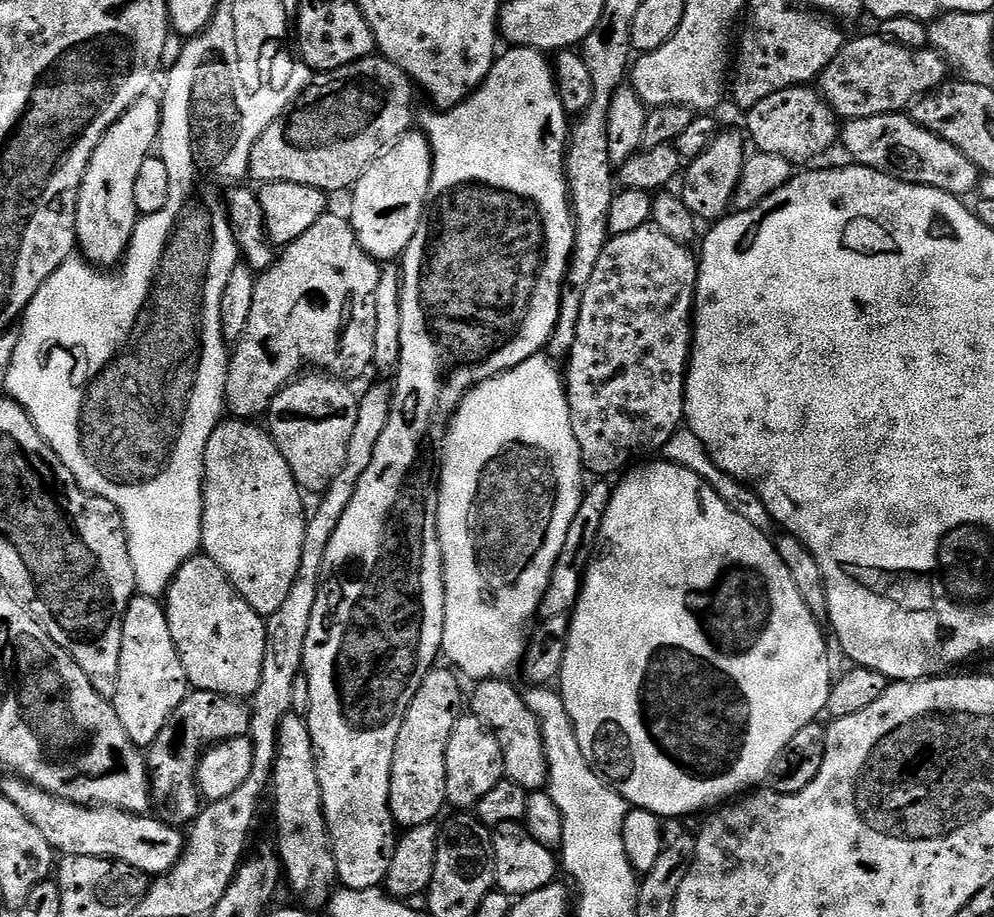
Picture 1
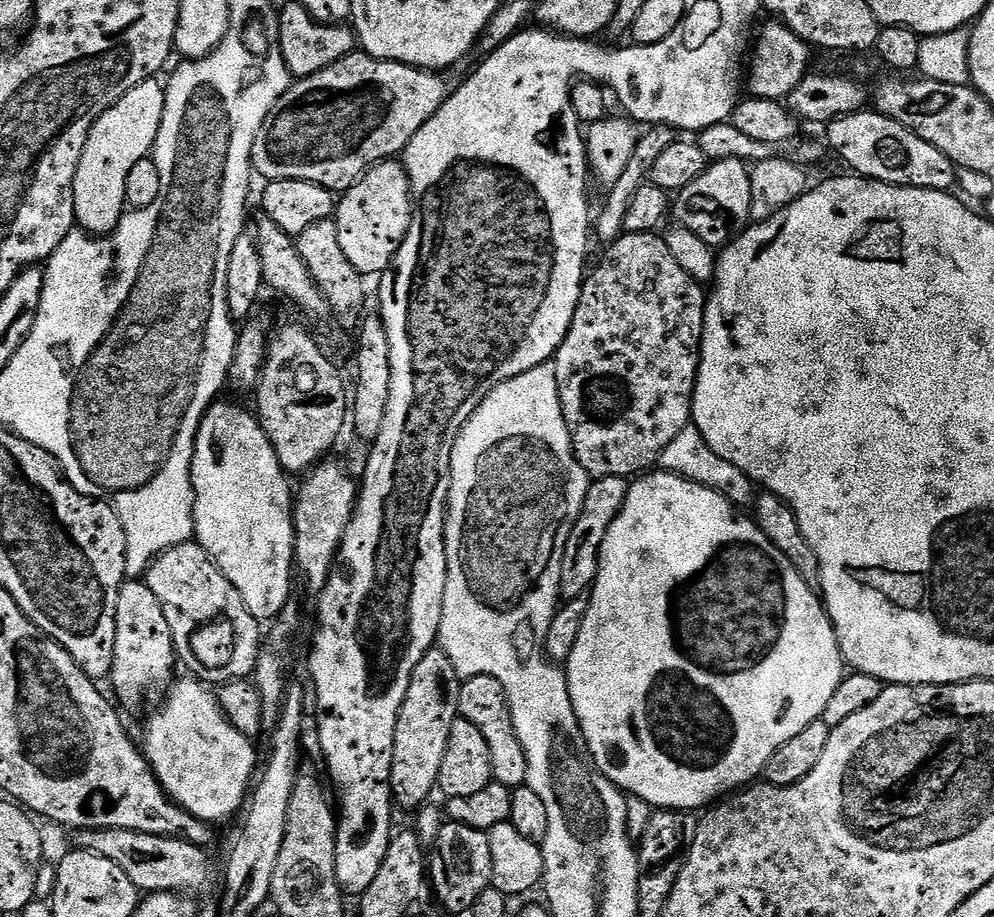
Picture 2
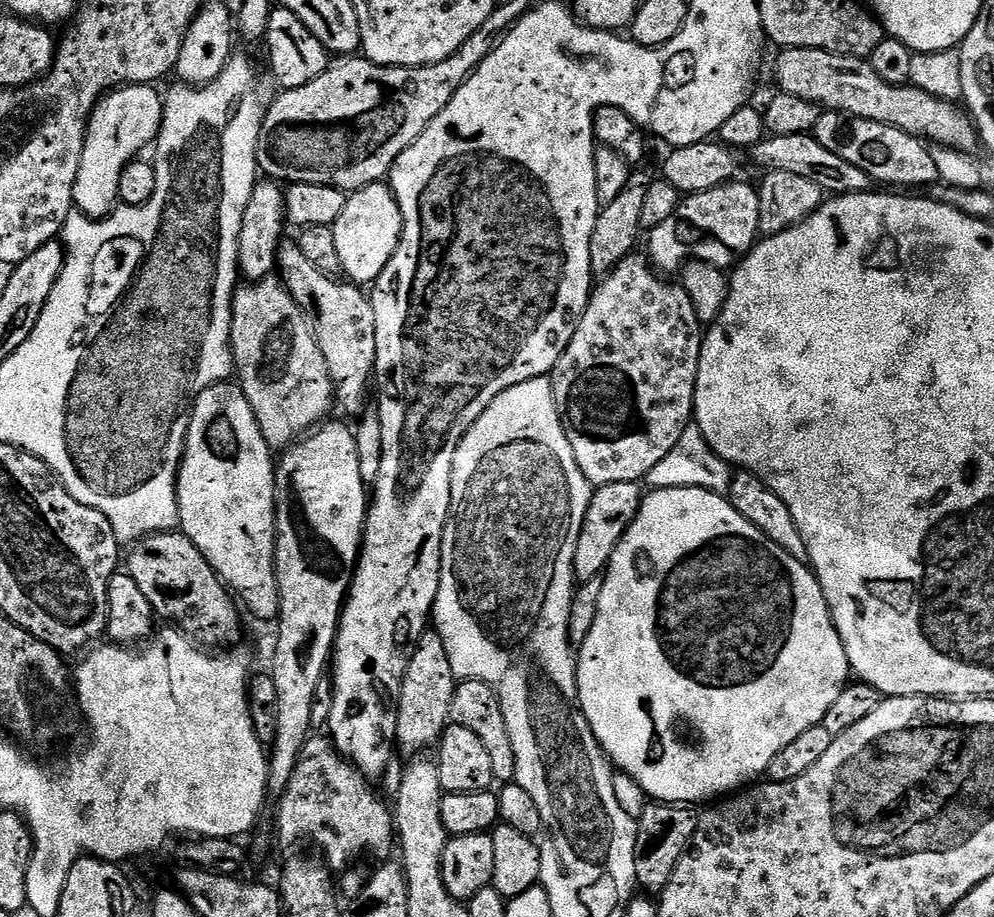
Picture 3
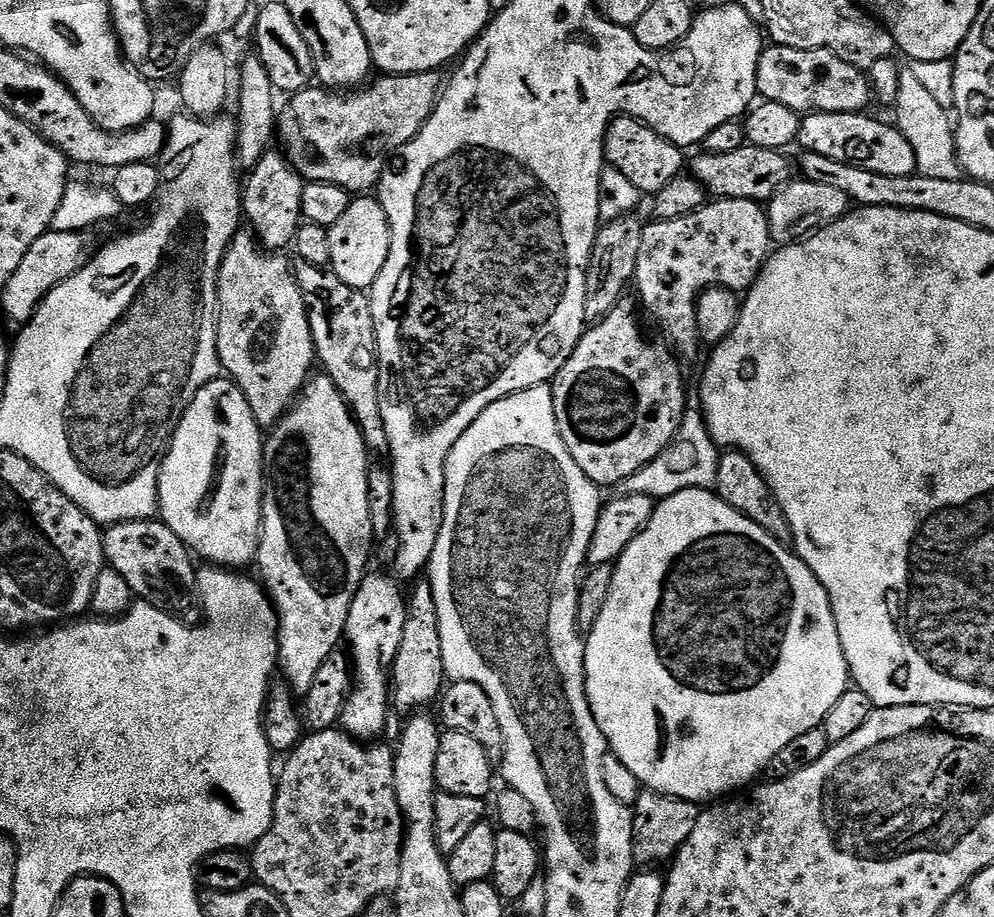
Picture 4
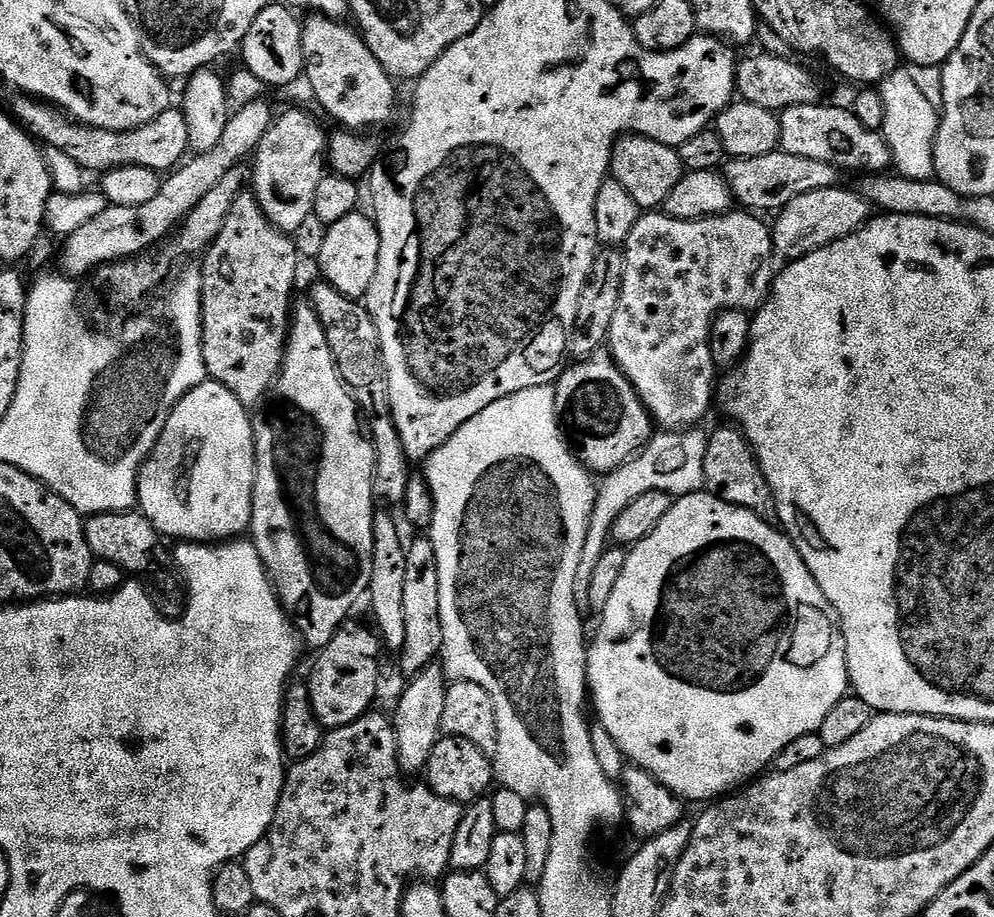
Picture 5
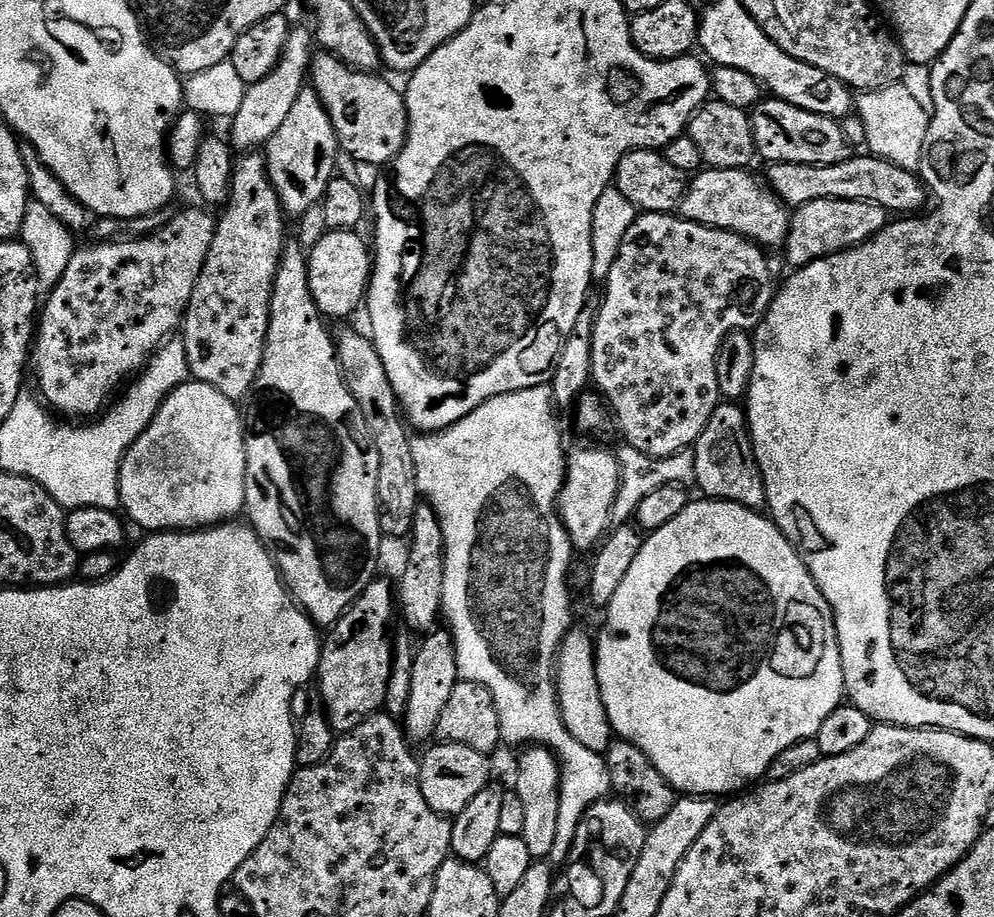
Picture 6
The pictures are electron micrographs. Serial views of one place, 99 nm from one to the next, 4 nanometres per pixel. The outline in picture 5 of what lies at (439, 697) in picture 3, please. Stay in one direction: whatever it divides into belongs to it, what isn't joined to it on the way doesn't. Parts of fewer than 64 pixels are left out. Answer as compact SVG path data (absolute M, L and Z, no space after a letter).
M431 539L416 540L407 545L406 556L406 582L403 583L403 617L406 618L405 644L398 652L400 668L405 672L405 677L411 678L427 665L433 663L440 656L442 646L442 614L438 602L438 554L434 554Z

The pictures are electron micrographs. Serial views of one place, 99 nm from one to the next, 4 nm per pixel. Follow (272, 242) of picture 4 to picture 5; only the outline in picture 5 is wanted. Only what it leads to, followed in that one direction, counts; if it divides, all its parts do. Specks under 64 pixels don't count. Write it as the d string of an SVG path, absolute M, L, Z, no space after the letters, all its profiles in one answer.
M284 112L275 117L272 125L266 130L262 142L256 147L254 161L256 168L250 172L250 188L256 193L258 206L270 218L270 222L280 232L289 234L296 232L302 226L305 218L310 218L314 210L314 194L318 190L318 182L326 175L326 153L328 151L328 136L324 128L308 112Z

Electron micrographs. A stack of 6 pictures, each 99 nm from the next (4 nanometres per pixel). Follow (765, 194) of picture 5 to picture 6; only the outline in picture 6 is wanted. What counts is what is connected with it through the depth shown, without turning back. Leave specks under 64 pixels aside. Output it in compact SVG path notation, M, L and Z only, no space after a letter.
M852 154L837 164L768 164L766 170L768 187L775 192L781 204L787 204L792 210L801 208L806 202L834 198L850 202L874 202L889 214L916 214L930 200L930 193L916 172L907 172L902 170L902 166L894 166L871 154Z

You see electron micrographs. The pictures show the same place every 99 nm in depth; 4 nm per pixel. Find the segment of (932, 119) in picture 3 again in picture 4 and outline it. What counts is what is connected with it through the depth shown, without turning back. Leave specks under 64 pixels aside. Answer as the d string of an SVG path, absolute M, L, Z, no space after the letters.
M781 44L765 47L758 62L756 75L756 90L761 101L778 102L778 106L790 106L790 110L801 114L814 112L858 112L863 113L868 103L873 103L872 88L868 85L867 75L861 69L850 66L838 54L825 48L802 50Z

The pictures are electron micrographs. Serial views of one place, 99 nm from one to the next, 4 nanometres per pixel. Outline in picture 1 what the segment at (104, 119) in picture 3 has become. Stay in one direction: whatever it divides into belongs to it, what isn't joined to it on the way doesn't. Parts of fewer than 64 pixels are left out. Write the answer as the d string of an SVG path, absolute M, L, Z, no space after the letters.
M152 94L134 102L118 122L108 127L86 166L76 207L76 243L84 259L93 266L108 270L119 265L132 241L138 213L158 214L166 206L170 174L166 174L160 159L144 160L160 135L160 106L161 101Z

